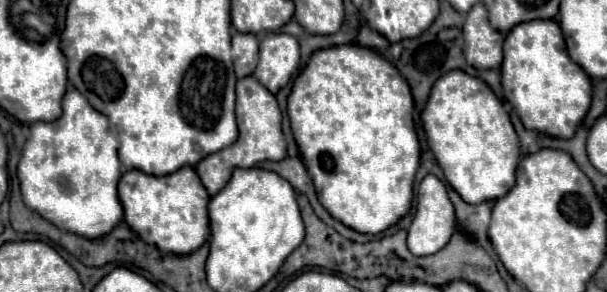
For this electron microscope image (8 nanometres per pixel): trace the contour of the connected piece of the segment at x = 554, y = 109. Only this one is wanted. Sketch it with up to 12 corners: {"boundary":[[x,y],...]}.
{"boundary":[[559,23],[505,37],[503,95],[525,129],[573,137],[591,81]]}

